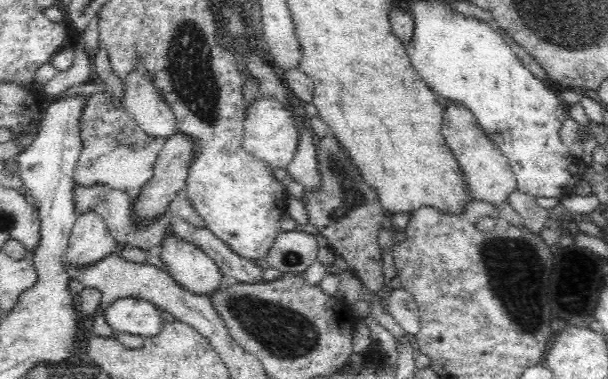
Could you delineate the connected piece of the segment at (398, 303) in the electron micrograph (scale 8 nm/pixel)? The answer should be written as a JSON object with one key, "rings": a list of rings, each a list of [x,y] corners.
{"rings":[[[402,288],[389,293],[387,310],[392,318],[403,328],[403,331],[413,338],[421,329],[418,305],[414,297]]]}

